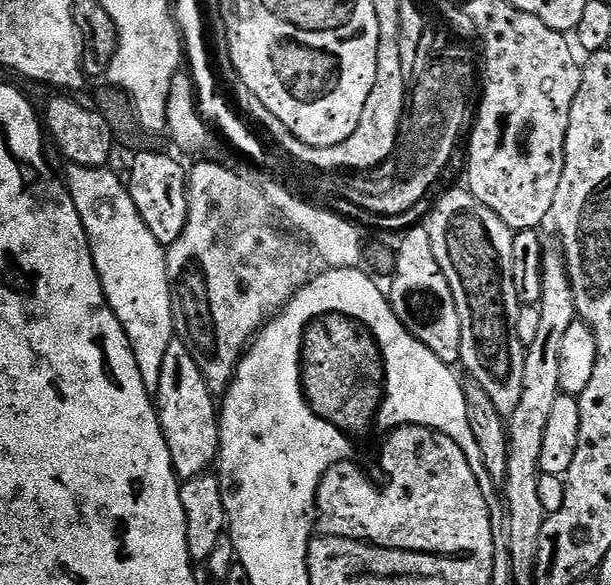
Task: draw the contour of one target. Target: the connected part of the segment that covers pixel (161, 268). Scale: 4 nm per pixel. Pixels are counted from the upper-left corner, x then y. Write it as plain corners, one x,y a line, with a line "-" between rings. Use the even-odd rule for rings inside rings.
72,165
67,169
68,192
74,197
82,225
92,240
92,256
104,296
132,342
142,381
149,389
159,388
162,367
174,342
176,319
178,323
168,252
146,227
123,178
119,179
112,169
103,167

